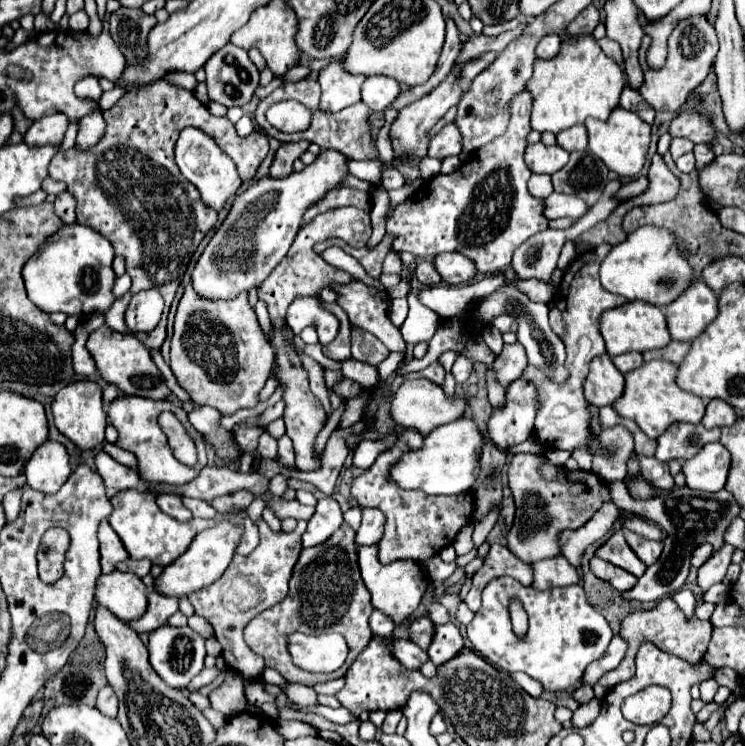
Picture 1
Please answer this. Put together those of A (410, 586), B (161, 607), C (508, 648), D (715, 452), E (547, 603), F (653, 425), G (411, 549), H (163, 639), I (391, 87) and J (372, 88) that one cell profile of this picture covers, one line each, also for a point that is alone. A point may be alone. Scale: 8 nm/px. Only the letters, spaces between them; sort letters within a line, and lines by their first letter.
A
B
C E
D
F
G
H
I J

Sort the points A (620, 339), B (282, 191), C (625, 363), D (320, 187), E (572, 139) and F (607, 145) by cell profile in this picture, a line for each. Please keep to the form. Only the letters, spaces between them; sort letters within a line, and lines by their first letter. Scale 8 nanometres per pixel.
A
B D
C
E
F

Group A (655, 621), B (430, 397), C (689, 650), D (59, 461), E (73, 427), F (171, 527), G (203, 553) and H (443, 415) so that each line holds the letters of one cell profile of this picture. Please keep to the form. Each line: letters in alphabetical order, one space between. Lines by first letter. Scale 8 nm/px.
A C
B H
D
E
F
G

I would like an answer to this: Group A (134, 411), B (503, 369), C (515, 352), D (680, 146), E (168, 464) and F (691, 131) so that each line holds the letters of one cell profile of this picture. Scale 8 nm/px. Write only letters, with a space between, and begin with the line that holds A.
A E
B C
D
F

